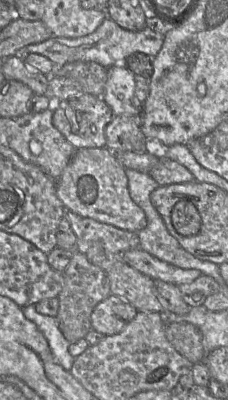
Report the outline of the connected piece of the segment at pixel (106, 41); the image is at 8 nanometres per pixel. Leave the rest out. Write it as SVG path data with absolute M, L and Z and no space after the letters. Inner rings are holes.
M107 16L91 34L77 38L52 36L45 41L26 46L21 55L24 56L26 53L41 54L49 58L56 66L76 61L85 61L96 62L105 68L110 68L117 64L123 64L126 57L134 52L143 52L151 57L155 57L160 51L163 42L164 35L153 31L147 26L140 31L130 31L120 27Z

